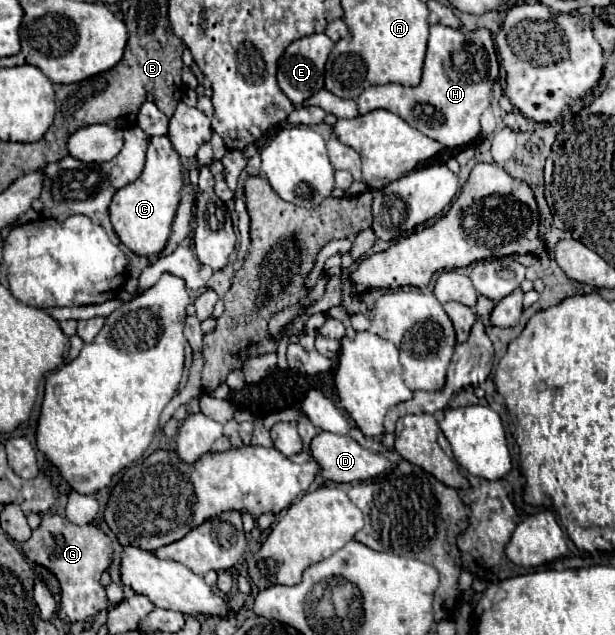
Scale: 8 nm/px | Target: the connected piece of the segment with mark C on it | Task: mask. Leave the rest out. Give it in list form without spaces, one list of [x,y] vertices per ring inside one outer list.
[[[168,136],[150,138],[142,176],[134,184],[120,188],[110,204],[110,220],[114,232],[118,234],[126,248],[130,248],[138,256],[158,256],[166,248],[180,204],[182,186],[184,176],[180,156],[174,152]]]

